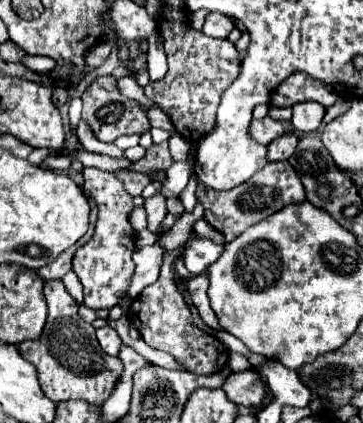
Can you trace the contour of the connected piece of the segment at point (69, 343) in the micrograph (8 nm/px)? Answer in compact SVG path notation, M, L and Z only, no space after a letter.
M45 280L43 294L47 300L49 316L41 338L25 340L19 344L21 356L35 364L39 374L39 384L45 396L53 402L63 400L85 400L89 404L101 406L113 392L121 378L123 364L117 356L105 354L95 338L95 328L79 318L77 302L65 290L61 280Z

